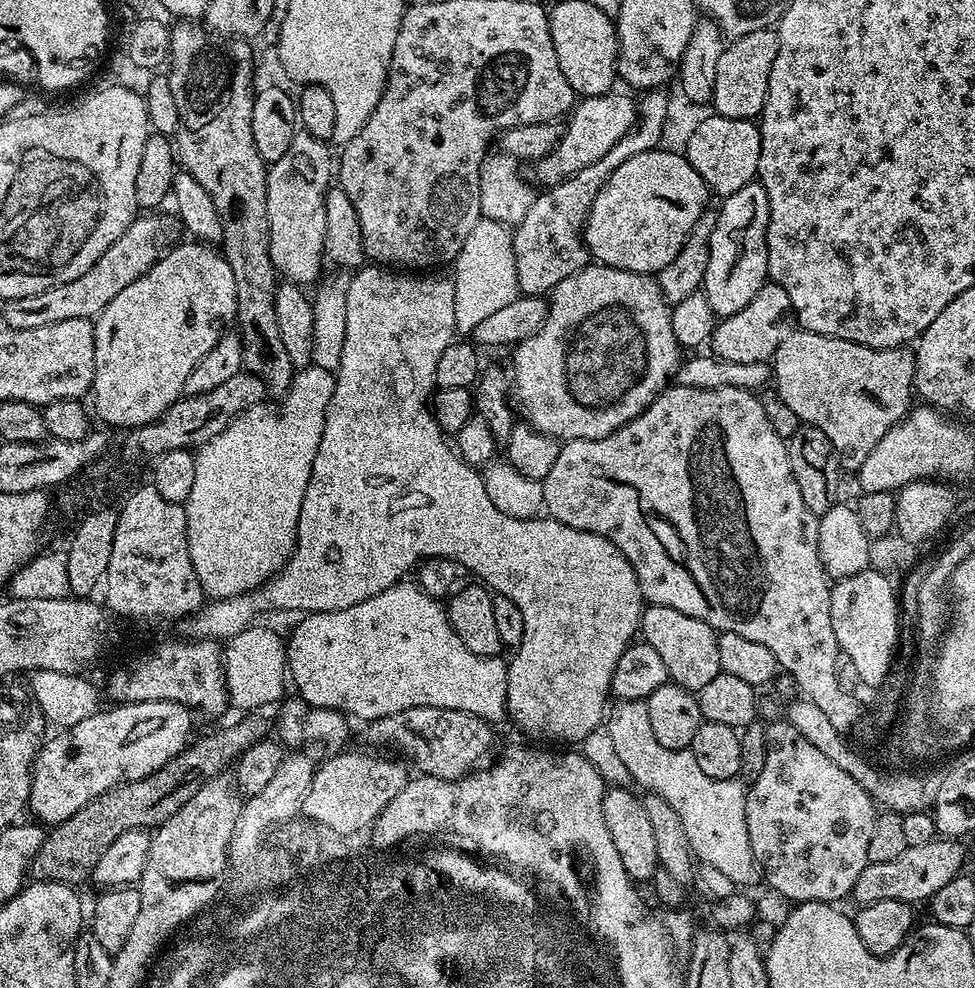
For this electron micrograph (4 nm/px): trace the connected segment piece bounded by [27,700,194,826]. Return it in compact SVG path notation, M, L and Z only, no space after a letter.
M155 700L108 707L90 714L90 718L77 722L75 726L52 734L56 736L49 735L41 743L40 750L36 753L36 761L32 763L32 781L27 806L27 811L33 812L37 816L35 819L41 825L55 826L66 822L66 818L78 814L78 810L82 810L106 790L131 780L146 778L154 774L154 770L162 770L166 762L170 762L179 752L184 751L194 739L192 733L194 713L192 709L176 702Z

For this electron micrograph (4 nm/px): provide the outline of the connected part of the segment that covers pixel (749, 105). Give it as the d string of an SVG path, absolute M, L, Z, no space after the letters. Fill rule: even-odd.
M772 28L754 30L742 38L731 41L725 47L722 58L718 58L718 75L714 77L714 94L710 104L715 115L726 118L756 120L764 111L770 86L770 70L778 54L778 42Z

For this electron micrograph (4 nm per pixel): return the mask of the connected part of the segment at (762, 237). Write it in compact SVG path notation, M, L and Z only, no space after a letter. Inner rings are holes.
M753 182L723 197L721 204L724 205L716 212L714 230L710 234L710 262L706 265L702 285L706 302L710 302L710 310L714 310L717 318L738 314L768 280L770 200L766 198L766 190Z

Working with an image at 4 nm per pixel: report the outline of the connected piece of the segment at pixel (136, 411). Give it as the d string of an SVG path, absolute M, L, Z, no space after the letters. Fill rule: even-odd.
M204 242L173 246L142 278L130 282L94 320L94 378L90 404L108 424L131 430L154 423L176 400L184 396L190 370L214 350L226 329L236 319L234 270L215 247Z

